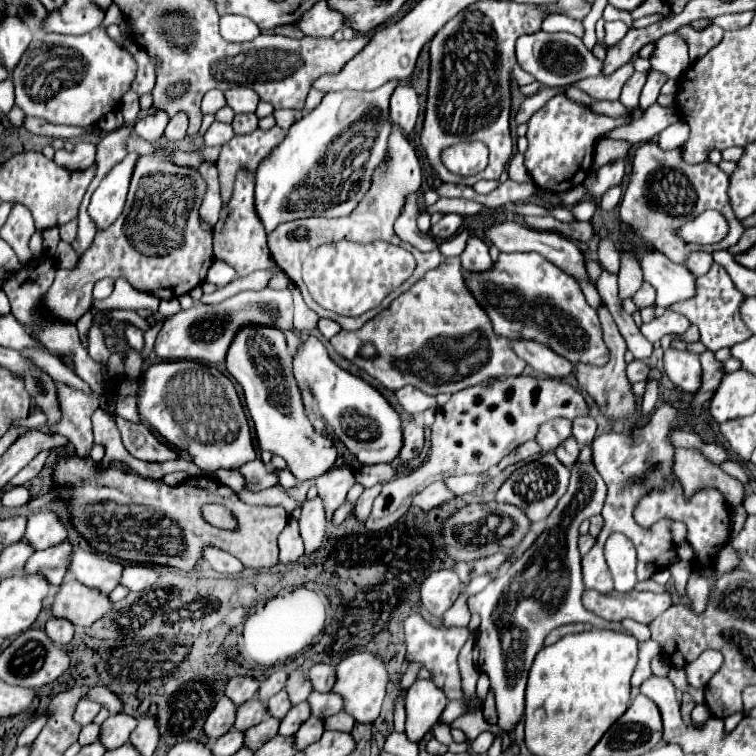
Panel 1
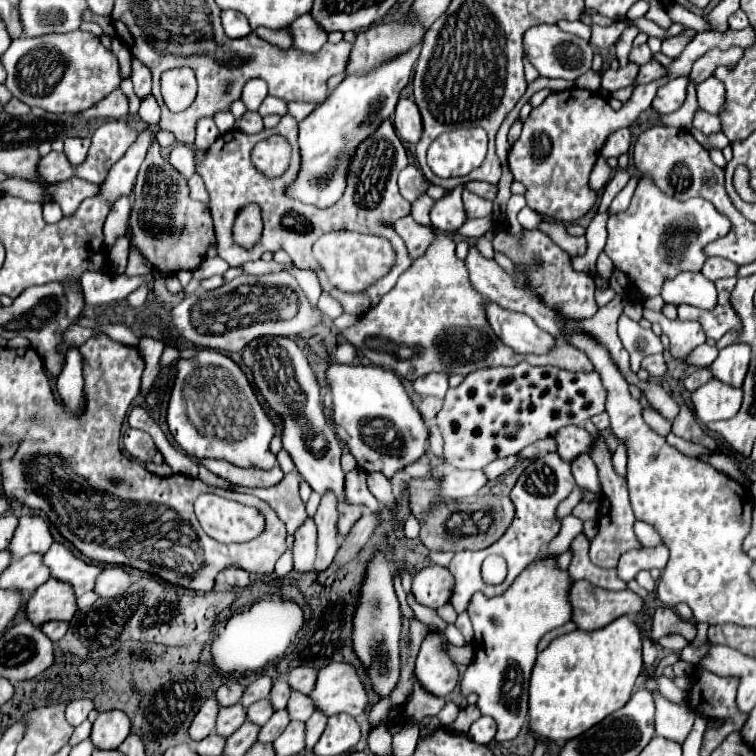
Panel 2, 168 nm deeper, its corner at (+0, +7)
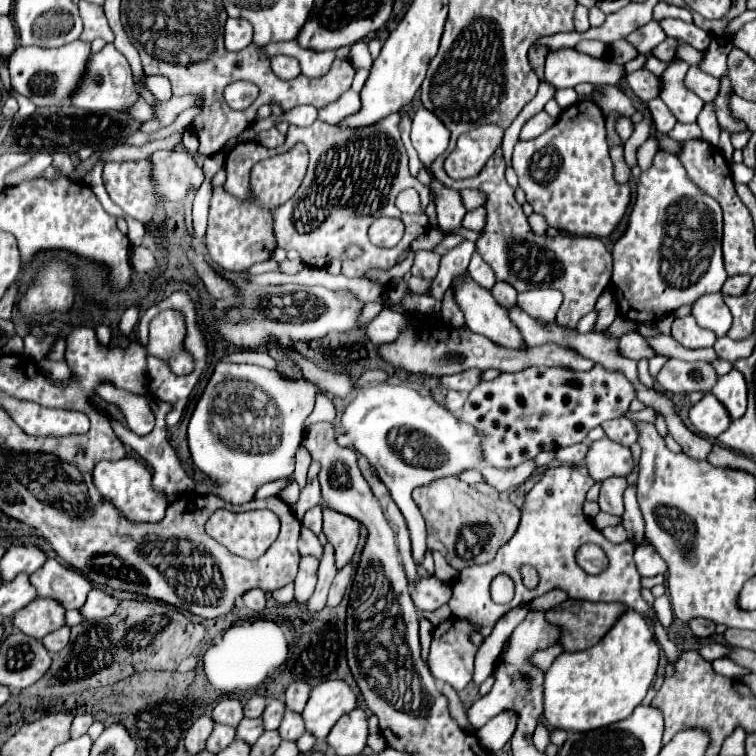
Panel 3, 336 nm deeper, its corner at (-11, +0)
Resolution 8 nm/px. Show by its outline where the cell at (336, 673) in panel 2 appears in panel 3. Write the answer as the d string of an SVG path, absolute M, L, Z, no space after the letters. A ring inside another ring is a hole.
M324 681L312 687L308 705L300 713L306 731L316 739L326 739L336 721L356 707L356 695L344 681Z

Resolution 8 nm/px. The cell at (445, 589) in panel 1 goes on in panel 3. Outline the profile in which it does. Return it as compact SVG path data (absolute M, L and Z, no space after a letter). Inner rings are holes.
M426 577L416 583L412 591L412 601L420 611L436 611L444 603L448 603L450 595L452 595L450 583L440 581L438 577Z

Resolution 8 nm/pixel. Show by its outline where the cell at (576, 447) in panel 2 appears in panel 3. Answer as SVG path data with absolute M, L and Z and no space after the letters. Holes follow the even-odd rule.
M610 439L594 441L586 453L584 465L594 481L604 481L608 477L628 477L638 467L638 463L632 459L632 451Z

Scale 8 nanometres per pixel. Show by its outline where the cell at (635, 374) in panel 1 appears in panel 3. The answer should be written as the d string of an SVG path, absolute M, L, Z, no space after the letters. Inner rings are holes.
M668 359L660 369L656 381L668 393L692 393L702 391L710 393L712 385L716 385L716 371L708 361L680 361Z

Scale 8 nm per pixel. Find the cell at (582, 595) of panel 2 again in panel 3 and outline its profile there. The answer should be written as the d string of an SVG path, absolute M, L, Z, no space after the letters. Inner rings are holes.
M566 599L558 607L552 607L550 611L546 611L546 619L548 623L560 627L558 645L562 645L564 651L584 651L596 645L608 633L608 629L616 623L622 611L624 611L622 603L592 603L592 601Z

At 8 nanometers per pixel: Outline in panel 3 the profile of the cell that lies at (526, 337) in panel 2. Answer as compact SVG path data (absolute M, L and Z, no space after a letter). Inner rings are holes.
M462 273L462 275L456 275L452 279L452 293L454 293L454 299L456 299L456 305L460 307L460 311L464 313L464 321L468 325L468 329L472 329L474 333L480 333L484 337L488 337L490 341L494 341L496 345L502 345L502 347L510 347L510 349L518 349L520 347L520 341L522 341L522 335L518 331L518 327L510 321L508 317L508 311L504 307L500 307L492 293L480 285L476 285L476 281L472 281L472 277L468 273Z

